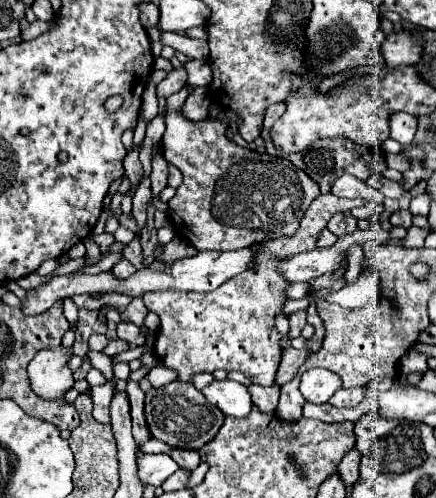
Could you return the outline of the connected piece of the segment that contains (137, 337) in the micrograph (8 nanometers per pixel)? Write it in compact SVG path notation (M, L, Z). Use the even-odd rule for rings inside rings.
M119 323L118 337L128 341L130 347L140 347L144 343L144 333L136 325L132 325L132 323Z

